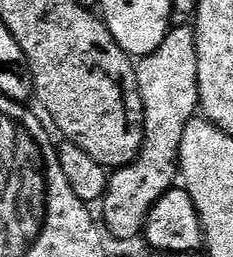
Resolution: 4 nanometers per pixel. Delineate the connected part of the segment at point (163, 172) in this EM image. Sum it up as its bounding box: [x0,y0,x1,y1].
[102,26,200,241]

